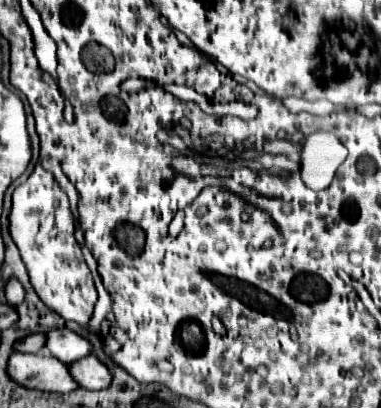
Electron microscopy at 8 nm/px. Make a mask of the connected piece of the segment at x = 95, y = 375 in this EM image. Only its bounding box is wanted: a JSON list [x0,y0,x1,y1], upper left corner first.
[69,355,111,389]

